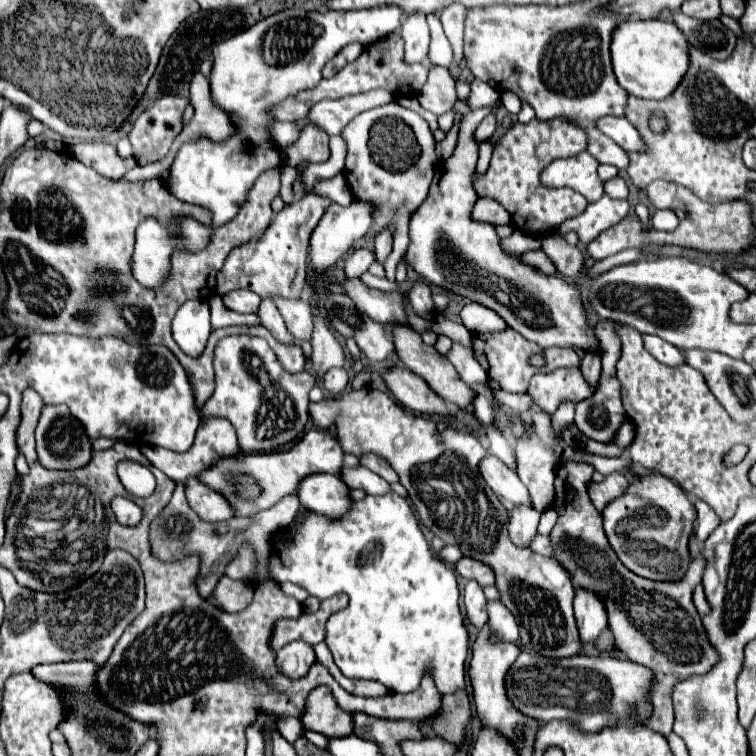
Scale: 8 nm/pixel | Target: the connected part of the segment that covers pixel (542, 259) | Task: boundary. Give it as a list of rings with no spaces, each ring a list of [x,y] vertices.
[[[543,250],[525,252],[525,254],[521,256],[521,262],[527,264],[527,266],[531,266],[531,268],[535,268],[535,270],[539,270],[539,272],[545,274],[545,276],[551,276],[551,274],[557,272],[555,266],[553,266],[553,270],[551,270],[551,260],[547,258],[547,254],[545,254]]]

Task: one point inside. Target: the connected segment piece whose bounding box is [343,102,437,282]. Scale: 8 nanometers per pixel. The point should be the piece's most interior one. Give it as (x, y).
(391, 161)

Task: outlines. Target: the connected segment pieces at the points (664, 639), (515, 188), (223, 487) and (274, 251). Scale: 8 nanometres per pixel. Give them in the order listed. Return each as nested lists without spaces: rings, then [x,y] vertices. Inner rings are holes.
[[[561,462],[561,466],[557,468],[557,492],[555,492],[555,500],[553,500],[553,508],[557,510],[559,518],[555,528],[551,530],[549,538],[553,542],[553,558],[571,574],[573,580],[573,588],[585,588],[589,592],[593,592],[607,610],[607,618],[609,618],[609,630],[615,636],[615,648],[631,662],[641,664],[645,668],[649,668],[655,676],[651,690],[649,690],[649,704],[651,704],[651,714],[643,720],[643,726],[659,732],[663,736],[671,734],[671,726],[673,726],[673,704],[671,704],[671,688],[677,680],[683,680],[685,676],[693,676],[693,674],[705,674],[709,672],[709,666],[713,666],[717,662],[717,654],[713,652],[713,646],[709,644],[707,636],[705,636],[705,628],[701,624],[701,616],[693,606],[691,594],[693,588],[701,582],[703,574],[705,574],[705,566],[707,560],[697,558],[691,562],[687,574],[677,580],[677,582],[653,582],[647,578],[641,578],[637,574],[633,574],[629,568],[625,568],[621,564],[621,560],[617,558],[615,550],[611,548],[605,532],[603,532],[603,520],[601,514],[593,508],[593,504],[589,504],[589,496],[585,492],[585,484],[591,482],[595,468],[587,462]]]
[[[565,120],[517,122],[508,128],[503,138],[499,138],[489,170],[479,178],[473,176],[473,186],[481,198],[497,200],[511,214],[517,230],[537,236],[549,234],[553,226],[581,214],[587,208],[587,202],[571,188],[545,188],[539,182],[539,174],[555,158],[575,156],[585,148],[585,132],[581,132],[581,128],[573,128],[573,124],[565,124]]]
[[[311,428],[305,432],[305,436],[295,442],[291,448],[281,452],[265,452],[265,454],[243,454],[243,456],[227,456],[221,458],[217,464],[213,464],[209,470],[205,468],[198,475],[199,480],[223,495],[235,511],[235,517],[248,517],[262,510],[275,505],[287,494],[296,493],[299,482],[307,474],[317,472],[329,472],[333,476],[341,476],[343,470],[343,450],[337,444],[337,440],[327,432],[319,428]],[[245,473],[253,476],[261,482],[261,496],[252,501],[245,501],[237,498],[233,484],[227,480],[227,474]]]
[[[307,194],[301,200],[285,206],[279,214],[273,216],[269,228],[261,238],[255,238],[249,244],[235,248],[227,256],[221,272],[217,274],[217,292],[227,294],[237,288],[247,288],[257,294],[273,294],[293,300],[301,298],[305,288],[309,236],[327,206],[329,200],[319,200],[319,196],[313,194]]]

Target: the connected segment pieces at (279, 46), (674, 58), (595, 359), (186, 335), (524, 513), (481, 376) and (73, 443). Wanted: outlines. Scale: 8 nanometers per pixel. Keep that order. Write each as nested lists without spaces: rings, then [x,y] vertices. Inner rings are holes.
[[[395,4],[357,12],[307,12],[301,8],[287,8],[237,36],[219,42],[213,48],[213,70],[209,74],[211,98],[215,106],[235,116],[235,134],[223,142],[197,138],[183,144],[169,168],[169,190],[183,202],[209,208],[217,226],[229,222],[261,172],[283,164],[283,154],[267,132],[269,124],[273,124],[269,112],[285,98],[315,88],[321,80],[323,66],[343,46],[351,42],[361,46],[371,44],[373,40],[395,32],[401,26],[403,16],[405,12]]]
[[[625,20],[611,36],[611,62],[617,82],[633,96],[661,100],[677,88],[677,80],[689,66],[687,42],[677,26],[665,20]]]
[[[585,352],[580,370],[589,384],[597,384],[601,374],[601,356],[597,352]]]
[[[187,300],[173,318],[173,340],[187,356],[201,356],[211,334],[209,304],[205,300]]]
[[[517,506],[509,518],[509,536],[517,546],[529,546],[531,538],[537,532],[539,512],[529,506]]]
[[[453,344],[451,352],[447,354],[447,360],[455,366],[459,378],[473,388],[473,384],[483,384],[487,380],[487,372],[477,364],[473,352],[461,344]]]
[[[65,404],[43,406],[35,438],[37,438],[39,460],[49,470],[77,470],[91,460],[91,440],[85,436],[81,422],[75,416],[71,416]]]

